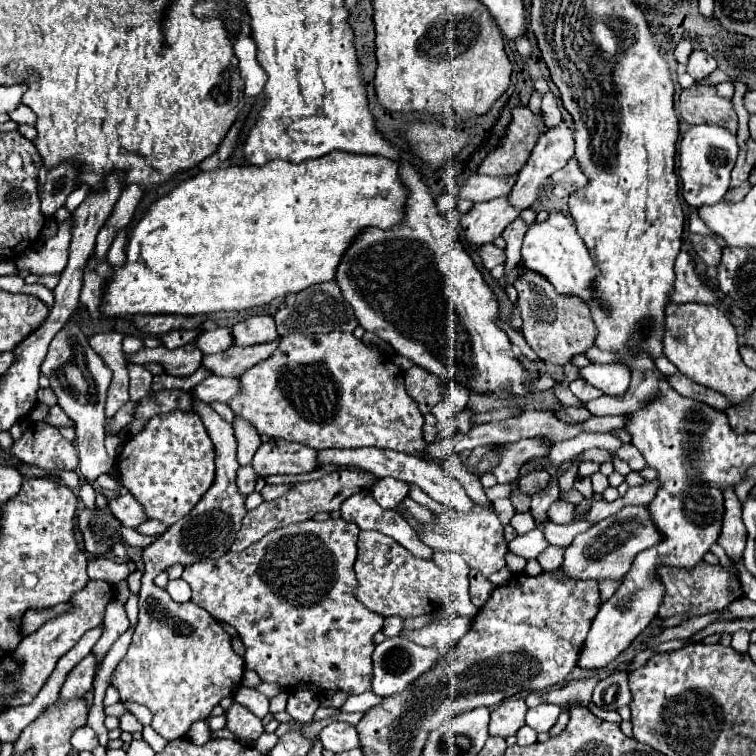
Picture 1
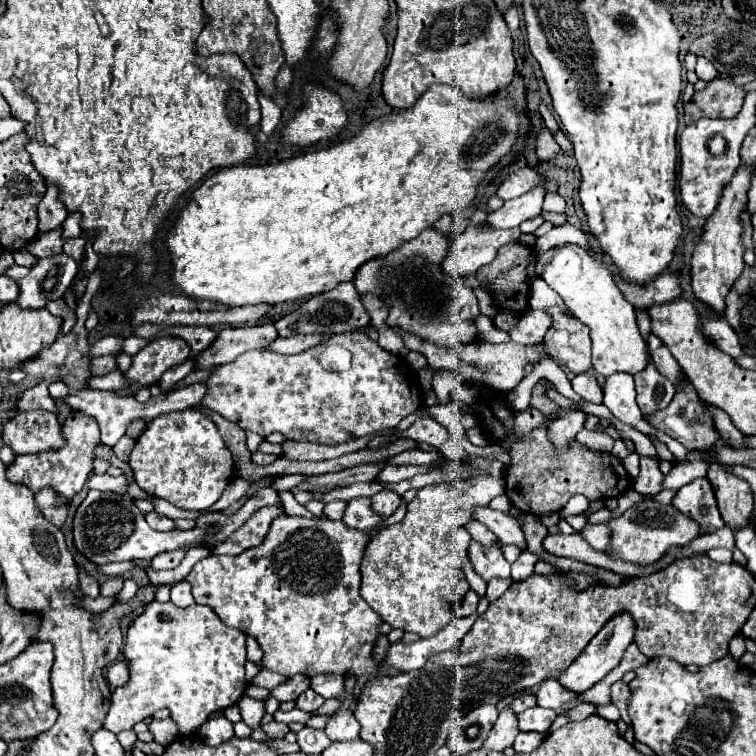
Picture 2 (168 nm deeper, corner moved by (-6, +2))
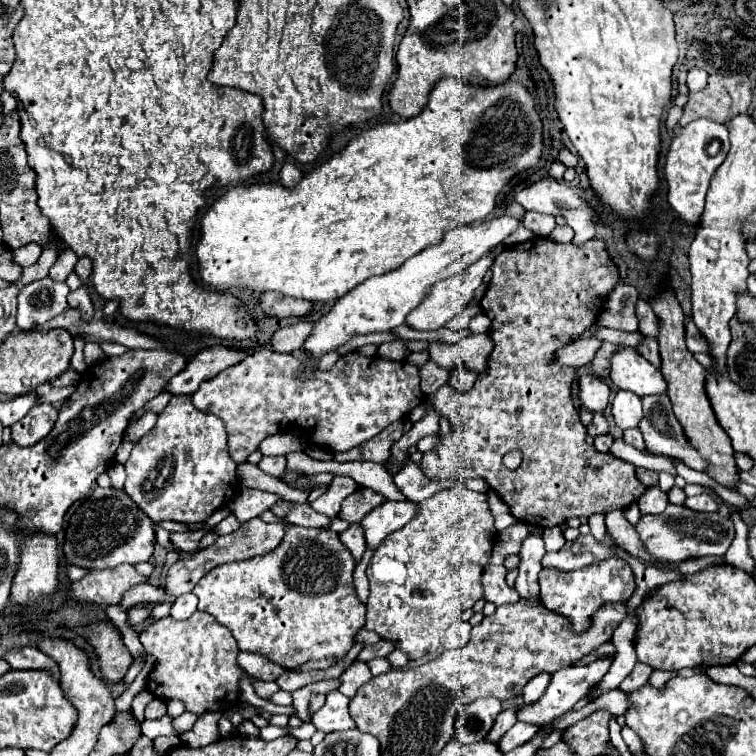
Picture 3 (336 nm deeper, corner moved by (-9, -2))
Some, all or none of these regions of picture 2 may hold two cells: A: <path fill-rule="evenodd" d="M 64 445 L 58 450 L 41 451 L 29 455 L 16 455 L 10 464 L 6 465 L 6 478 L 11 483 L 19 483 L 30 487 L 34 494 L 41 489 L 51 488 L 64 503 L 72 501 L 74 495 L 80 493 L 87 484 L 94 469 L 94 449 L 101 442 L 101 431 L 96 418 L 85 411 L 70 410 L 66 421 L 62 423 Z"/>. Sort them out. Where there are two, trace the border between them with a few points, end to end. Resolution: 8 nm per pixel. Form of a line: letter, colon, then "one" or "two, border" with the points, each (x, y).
A: one

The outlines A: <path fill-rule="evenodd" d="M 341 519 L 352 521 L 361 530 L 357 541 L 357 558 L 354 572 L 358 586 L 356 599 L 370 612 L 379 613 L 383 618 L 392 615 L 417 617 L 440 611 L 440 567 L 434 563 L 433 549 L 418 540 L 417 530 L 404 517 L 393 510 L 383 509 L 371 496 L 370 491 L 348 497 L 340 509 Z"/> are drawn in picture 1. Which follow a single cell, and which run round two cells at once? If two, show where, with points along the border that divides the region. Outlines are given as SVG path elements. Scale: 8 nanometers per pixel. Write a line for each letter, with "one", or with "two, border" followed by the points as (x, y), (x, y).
A: two, border (361, 530), (372, 529), (388, 534), (415, 556), (432, 560)

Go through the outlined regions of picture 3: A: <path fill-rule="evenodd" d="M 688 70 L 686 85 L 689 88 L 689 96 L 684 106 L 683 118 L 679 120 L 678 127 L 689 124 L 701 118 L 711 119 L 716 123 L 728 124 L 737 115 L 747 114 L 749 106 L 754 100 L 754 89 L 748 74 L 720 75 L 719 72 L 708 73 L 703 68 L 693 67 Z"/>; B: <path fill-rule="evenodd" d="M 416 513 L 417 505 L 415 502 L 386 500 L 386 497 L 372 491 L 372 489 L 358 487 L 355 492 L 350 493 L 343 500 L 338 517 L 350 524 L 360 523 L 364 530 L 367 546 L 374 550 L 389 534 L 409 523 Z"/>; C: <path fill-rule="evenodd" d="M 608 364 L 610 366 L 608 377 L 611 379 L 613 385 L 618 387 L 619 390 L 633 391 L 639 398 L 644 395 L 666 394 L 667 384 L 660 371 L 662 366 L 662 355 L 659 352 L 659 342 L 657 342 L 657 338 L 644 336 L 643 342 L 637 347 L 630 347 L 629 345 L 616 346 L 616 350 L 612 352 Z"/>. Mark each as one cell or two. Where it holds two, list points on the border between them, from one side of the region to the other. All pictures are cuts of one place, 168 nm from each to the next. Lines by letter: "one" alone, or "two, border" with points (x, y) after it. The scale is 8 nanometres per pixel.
A: two, border (710, 74), (707, 78), (707, 83), (702, 89), (690, 93)
B: two, border (386, 500), (375, 506), (360, 522)
C: two, border (636, 347), (636, 350), (659, 370)

